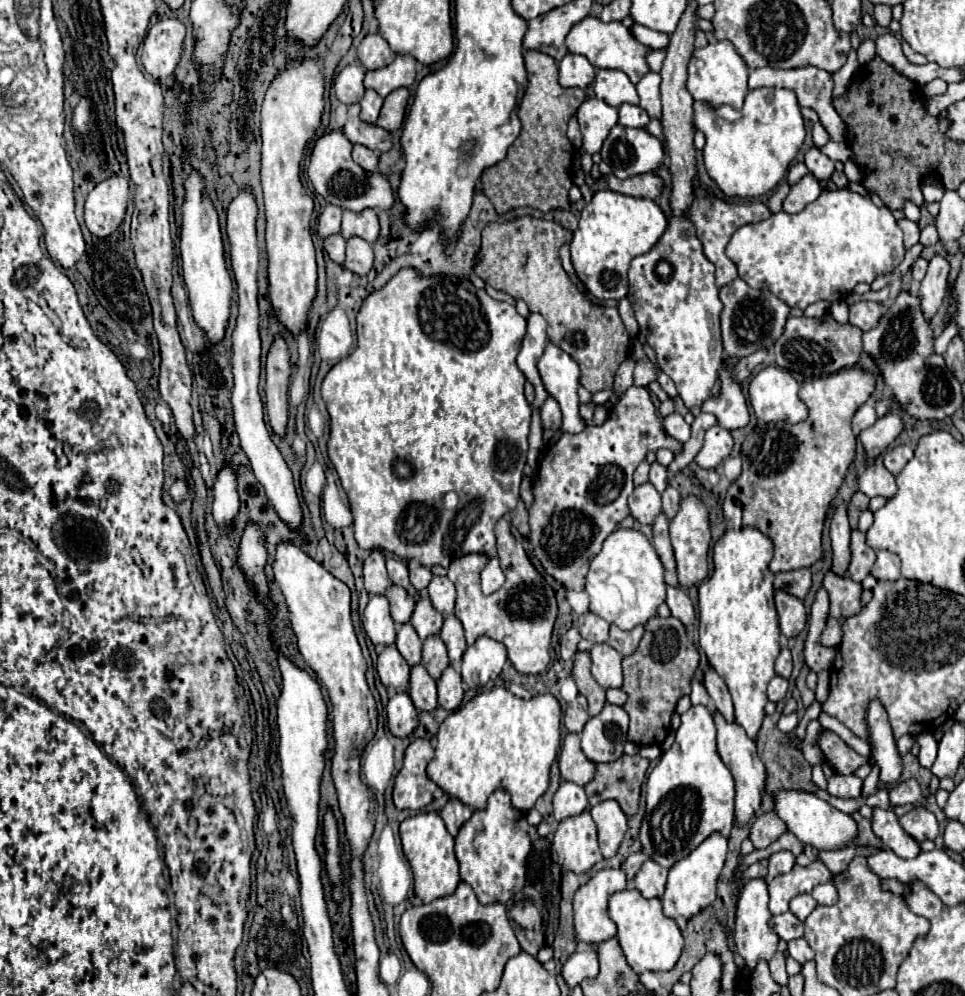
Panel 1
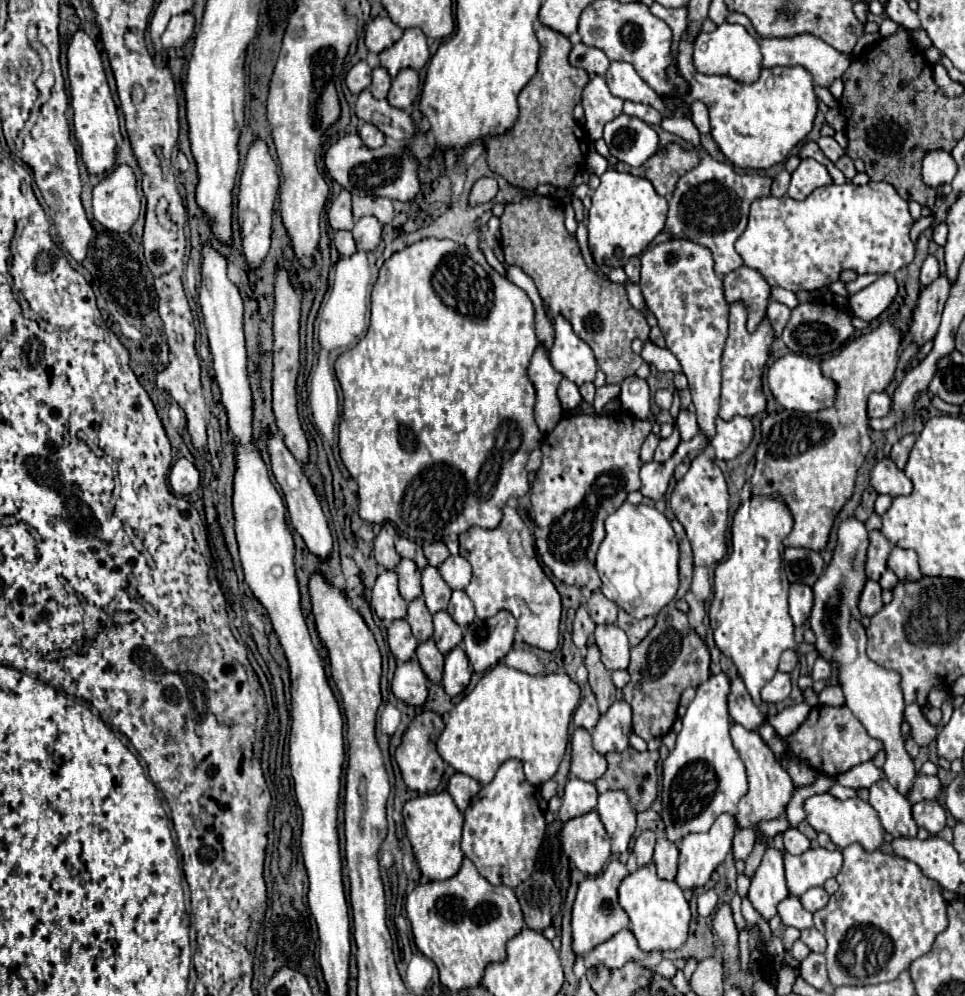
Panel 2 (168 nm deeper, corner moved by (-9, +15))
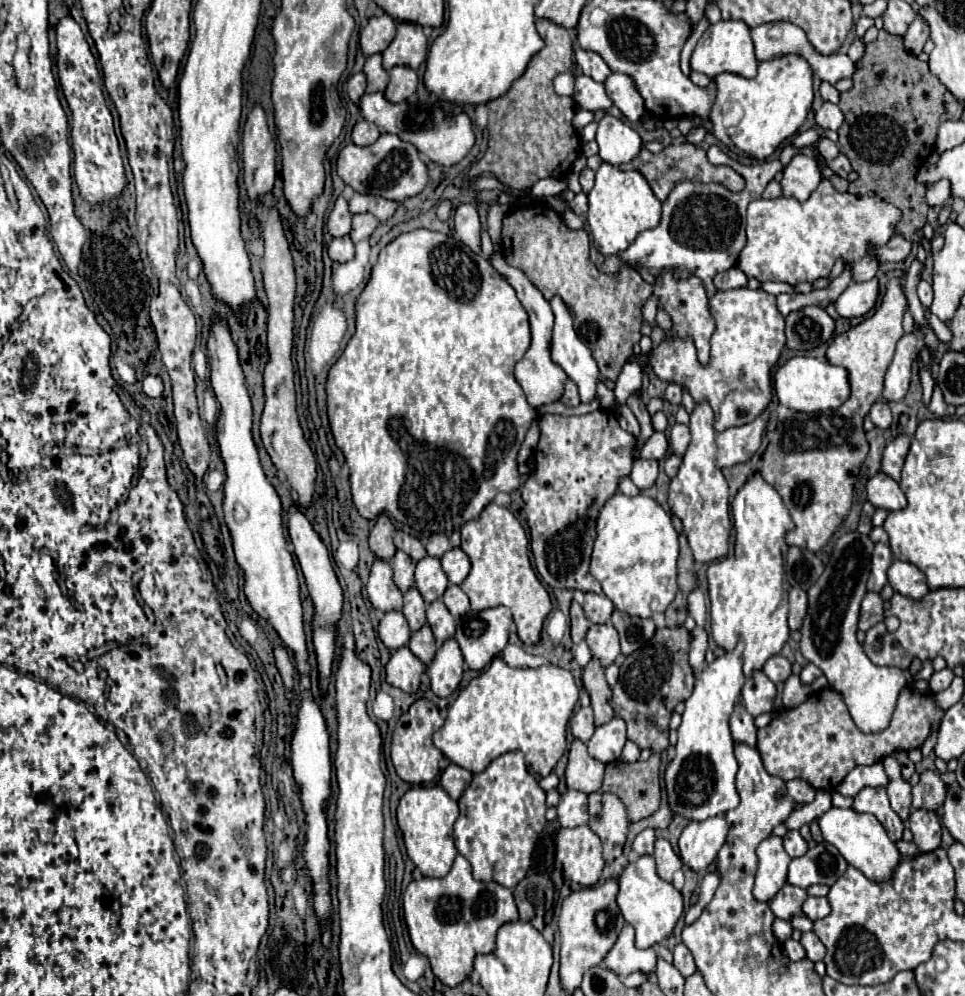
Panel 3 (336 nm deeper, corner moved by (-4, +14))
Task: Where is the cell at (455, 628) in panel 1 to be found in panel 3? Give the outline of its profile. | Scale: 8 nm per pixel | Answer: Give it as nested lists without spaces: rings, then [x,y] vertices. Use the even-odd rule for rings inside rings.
[[[449,584],[449,586],[447,586],[447,590],[445,590],[445,594],[443,594],[443,602],[445,602],[447,610],[449,610],[455,618],[463,616],[463,614],[469,610],[469,598],[467,598],[467,594],[465,594],[459,586],[455,586],[455,584]]]

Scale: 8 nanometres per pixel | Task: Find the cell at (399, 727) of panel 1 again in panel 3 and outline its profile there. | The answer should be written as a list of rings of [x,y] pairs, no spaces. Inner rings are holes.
[[[403,646],[391,654],[385,670],[391,686],[401,688],[403,692],[415,692],[419,688],[425,664],[409,650],[409,646]]]

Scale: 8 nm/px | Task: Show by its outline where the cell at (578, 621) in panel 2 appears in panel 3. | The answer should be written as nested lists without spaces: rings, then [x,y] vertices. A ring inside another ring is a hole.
[[[573,600],[573,604],[570,607],[570,634],[571,638],[573,638],[573,642],[575,644],[579,644],[583,638],[585,638],[585,634],[587,634],[587,630],[589,630],[589,620],[585,618],[585,614],[583,614],[583,608]]]

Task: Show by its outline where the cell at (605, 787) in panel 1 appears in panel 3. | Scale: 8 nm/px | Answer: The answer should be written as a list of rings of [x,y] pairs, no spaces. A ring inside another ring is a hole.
[[[651,754],[651,758],[647,762],[613,762],[607,764],[605,768],[605,780],[601,786],[601,792],[611,792],[615,794],[627,808],[627,816],[631,822],[637,822],[641,818],[651,816],[653,812],[657,812],[659,802],[661,802],[661,788],[659,788],[659,762],[661,756],[659,754]]]

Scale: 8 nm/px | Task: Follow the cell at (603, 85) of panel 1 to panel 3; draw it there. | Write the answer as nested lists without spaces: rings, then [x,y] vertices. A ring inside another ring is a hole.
[[[611,74],[605,80],[605,90],[609,94],[609,98],[613,100],[613,104],[623,112],[623,116],[629,122],[639,122],[645,106],[643,106],[643,98],[641,94],[635,90],[631,78],[627,74]]]

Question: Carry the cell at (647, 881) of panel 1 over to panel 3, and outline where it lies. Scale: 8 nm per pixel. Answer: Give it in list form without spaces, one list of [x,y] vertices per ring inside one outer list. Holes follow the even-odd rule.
[[[659,838],[657,842],[655,842],[655,860],[657,860],[657,874],[663,878],[663,880],[667,880],[667,882],[671,882],[671,878],[673,878],[673,874],[677,872],[677,870],[681,870],[681,866],[683,866],[683,862],[681,862],[681,858],[675,854],[675,850],[671,848],[671,844],[667,842],[667,840],[663,840],[663,838]]]

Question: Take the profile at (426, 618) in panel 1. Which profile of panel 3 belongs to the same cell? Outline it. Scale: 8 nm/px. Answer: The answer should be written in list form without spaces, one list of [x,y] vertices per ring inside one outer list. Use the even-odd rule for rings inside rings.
[[[425,556],[417,562],[415,568],[415,586],[419,588],[423,600],[431,604],[433,600],[439,600],[443,592],[449,586],[449,580],[441,568],[441,560],[433,556]]]

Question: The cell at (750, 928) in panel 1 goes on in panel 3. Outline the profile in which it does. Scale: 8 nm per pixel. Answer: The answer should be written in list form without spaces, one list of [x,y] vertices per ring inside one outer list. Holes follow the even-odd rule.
[[[771,834],[757,846],[757,858],[759,870],[755,876],[753,896],[761,902],[769,902],[779,892],[779,886],[783,886],[787,880],[791,856],[783,848],[783,838]]]

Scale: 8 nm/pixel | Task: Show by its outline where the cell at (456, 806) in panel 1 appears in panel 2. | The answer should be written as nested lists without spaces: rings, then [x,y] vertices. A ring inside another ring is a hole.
[[[454,773],[448,781],[448,793],[452,795],[456,807],[460,813],[466,811],[466,807],[470,805],[472,797],[476,797],[476,793],[480,791],[480,783],[468,775],[462,773]]]

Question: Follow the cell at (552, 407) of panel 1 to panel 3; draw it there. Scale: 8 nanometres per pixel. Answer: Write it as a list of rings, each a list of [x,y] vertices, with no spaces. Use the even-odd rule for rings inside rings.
[[[567,380],[565,394],[563,394],[561,402],[567,406],[579,406],[579,392],[577,392],[577,384],[573,380]]]

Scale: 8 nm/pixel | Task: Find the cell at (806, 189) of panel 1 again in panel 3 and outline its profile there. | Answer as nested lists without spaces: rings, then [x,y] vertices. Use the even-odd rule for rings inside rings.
[[[795,154],[793,160],[783,168],[781,188],[783,196],[797,198],[799,202],[805,202],[809,194],[819,186],[821,172],[817,168],[817,162],[805,154]]]

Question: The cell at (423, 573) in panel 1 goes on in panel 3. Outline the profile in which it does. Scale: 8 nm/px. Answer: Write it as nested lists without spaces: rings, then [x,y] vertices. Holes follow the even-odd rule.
[[[431,534],[429,536],[429,542],[427,542],[427,554],[429,556],[441,558],[449,548],[451,548],[449,546],[449,536],[445,536],[445,534]]]

